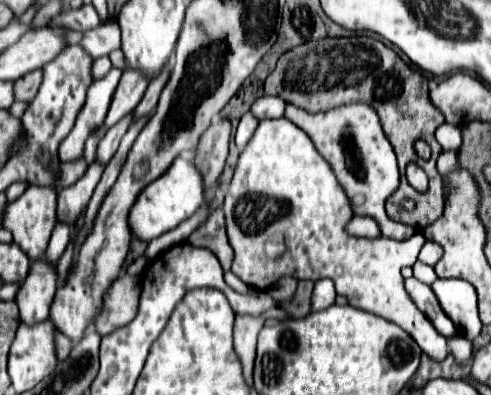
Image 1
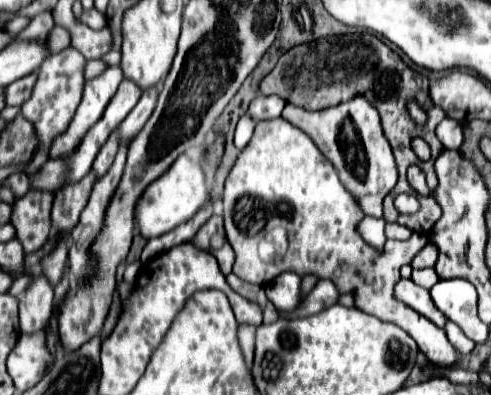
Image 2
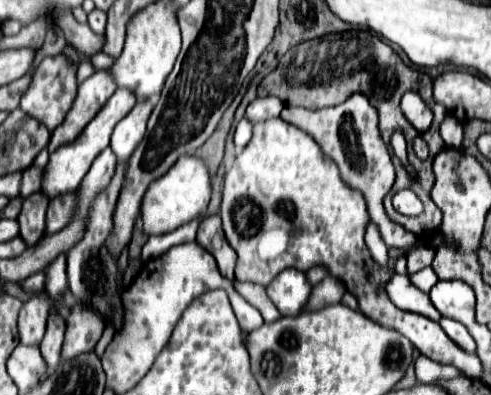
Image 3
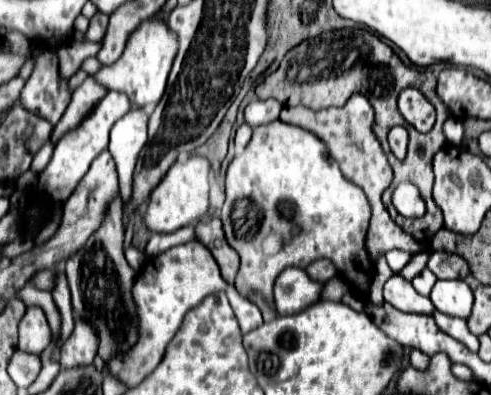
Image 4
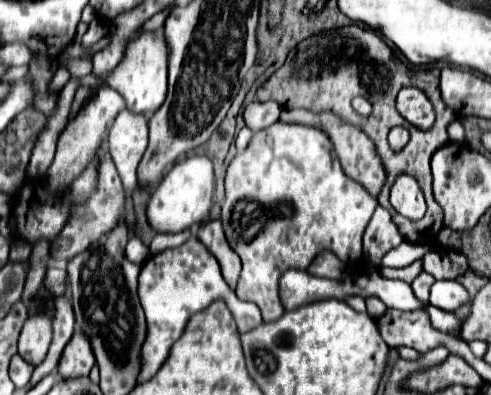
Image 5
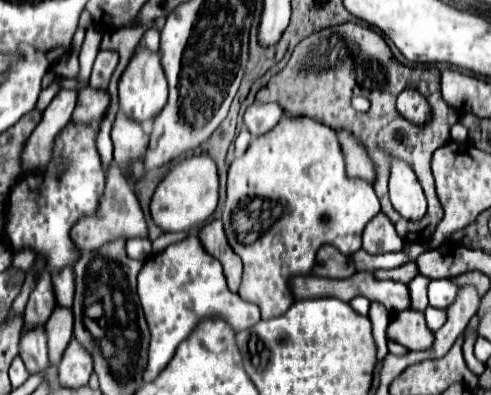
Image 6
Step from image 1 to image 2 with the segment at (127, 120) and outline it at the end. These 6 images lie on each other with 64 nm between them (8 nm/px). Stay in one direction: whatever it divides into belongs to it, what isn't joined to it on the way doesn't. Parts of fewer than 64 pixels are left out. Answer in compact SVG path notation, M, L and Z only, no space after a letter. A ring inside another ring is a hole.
M114 130L114 132L108 136L108 140L104 142L104 146L100 148L100 152L98 152L96 160L94 160L94 166L92 166L92 168L96 170L98 178L108 172L108 166L112 164L116 152L118 152L118 144L116 144L116 130Z

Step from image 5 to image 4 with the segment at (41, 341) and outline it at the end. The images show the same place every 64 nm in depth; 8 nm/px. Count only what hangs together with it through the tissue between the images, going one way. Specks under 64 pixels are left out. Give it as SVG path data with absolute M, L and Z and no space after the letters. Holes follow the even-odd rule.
M40 306L26 308L26 314L20 320L18 332L20 332L18 348L24 352L32 352L40 356L40 352L50 344L50 326Z

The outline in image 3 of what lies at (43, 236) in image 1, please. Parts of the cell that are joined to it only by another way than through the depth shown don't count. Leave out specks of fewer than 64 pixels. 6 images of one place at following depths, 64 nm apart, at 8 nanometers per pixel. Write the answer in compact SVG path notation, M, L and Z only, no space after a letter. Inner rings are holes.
M44 192L30 194L28 198L22 200L22 208L18 214L18 224L20 224L20 238L28 244L38 244L38 240L46 232L46 208L48 208L48 196Z

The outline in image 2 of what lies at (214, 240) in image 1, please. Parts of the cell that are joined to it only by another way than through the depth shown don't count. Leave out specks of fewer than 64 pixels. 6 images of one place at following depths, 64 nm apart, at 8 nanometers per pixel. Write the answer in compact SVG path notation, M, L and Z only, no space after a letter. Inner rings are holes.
M212 216L192 238L192 244L196 248L202 248L210 254L216 256L222 274L230 274L232 272L232 264L234 264L234 250L226 240L224 234L224 224L222 224L222 216Z

